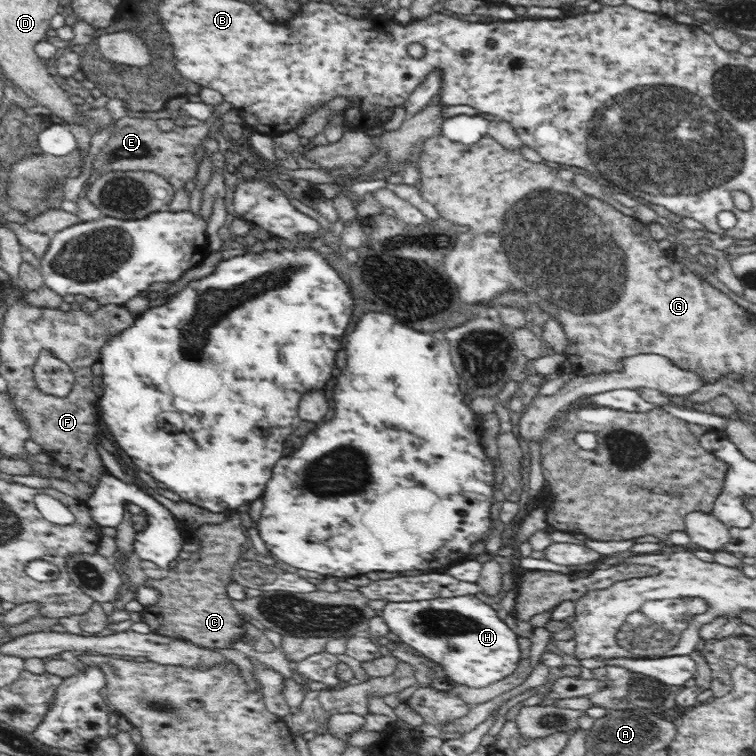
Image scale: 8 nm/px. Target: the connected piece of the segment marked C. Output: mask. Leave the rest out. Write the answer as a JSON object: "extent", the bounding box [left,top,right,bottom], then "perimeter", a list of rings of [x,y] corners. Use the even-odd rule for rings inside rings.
{"extent":[141,519,247,648],"perimeter":[[[228,519],[221,524],[203,524],[197,529],[200,559],[195,562],[182,559],[175,567],[168,568],[164,580],[156,579],[156,584],[160,584],[160,600],[141,612],[142,621],[148,624],[151,632],[207,648],[230,648],[230,643],[234,644],[246,634],[244,621],[238,617],[226,594],[226,582],[232,580],[230,573],[240,563],[241,547],[247,541],[238,528]]]}

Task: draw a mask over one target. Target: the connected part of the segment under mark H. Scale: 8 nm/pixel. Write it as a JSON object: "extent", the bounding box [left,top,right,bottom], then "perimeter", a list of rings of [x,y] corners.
{"extent":[380,594,521,688],"perimeter":[[[470,594],[443,599],[387,602],[380,616],[386,621],[389,632],[393,632],[404,644],[412,646],[420,654],[420,660],[442,666],[446,678],[458,685],[481,688],[511,676],[521,662],[519,636],[496,615],[496,611],[489,603]]]}

